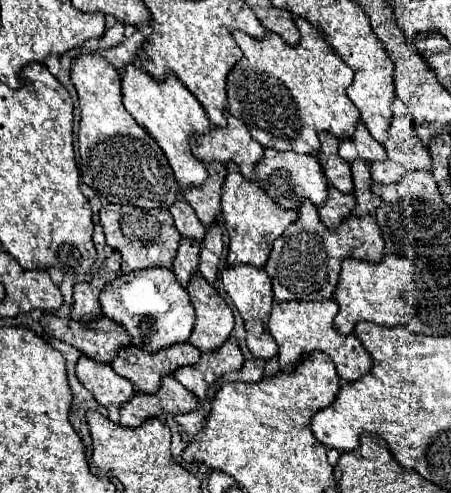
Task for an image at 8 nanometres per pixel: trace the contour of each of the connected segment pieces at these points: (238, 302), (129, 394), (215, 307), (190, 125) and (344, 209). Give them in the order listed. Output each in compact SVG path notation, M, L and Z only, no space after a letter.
M234 265L222 271L222 285L228 293L228 297L232 299L232 303L236 305L236 309L240 311L244 325L246 325L246 343L250 353L256 359L272 359L278 353L278 345L274 341L274 337L268 331L268 319L270 319L270 311L274 305L274 297L272 297L272 287L270 287L270 277L266 275L264 269L256 269L252 265Z
M84 355L78 359L76 375L102 407L120 407L134 397L134 387L128 379L122 379L112 371L112 367L96 363Z
M194 275L186 291L190 293L190 301L196 309L196 325L188 343L202 353L220 349L234 331L232 309L200 275Z
M128 65L122 75L122 101L126 111L136 119L136 123L148 131L148 135L158 143L158 147L164 151L174 177L182 191L188 191L192 187L202 187L208 179L206 165L198 161L192 155L190 139L192 135L204 135L210 131L210 119L204 113L204 107L198 103L196 97L190 95L186 87L176 77L164 79L162 83L152 79L144 69L138 65Z
M334 187L328 189L328 201L318 209L320 211L320 219L328 229L336 229L346 217L352 215L352 209L356 207L356 197L354 195L344 195L340 191L336 191Z

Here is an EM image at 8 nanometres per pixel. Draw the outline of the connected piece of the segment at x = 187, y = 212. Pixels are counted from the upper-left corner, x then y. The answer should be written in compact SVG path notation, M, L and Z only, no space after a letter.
M176 201L172 207L168 207L172 217L174 217L174 225L176 229L180 231L182 237L186 239L192 239L192 241L204 241L204 235L206 235L206 227L200 223L200 219L196 217L194 209L188 205L188 203L182 203L182 201Z

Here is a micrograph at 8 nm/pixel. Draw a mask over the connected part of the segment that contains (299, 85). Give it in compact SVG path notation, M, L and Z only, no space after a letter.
M296 17L296 25L298 25L298 31L300 31L300 43L298 43L296 47L288 47L288 45L282 41L282 37L278 37L278 35L274 35L274 33L266 35L264 39L254 39L254 37L246 35L244 31L234 31L234 33L232 33L234 41L240 45L240 49L242 49L242 53L244 53L244 59L240 59L240 61L236 63L236 67L234 67L234 69L230 71L230 75L228 75L228 111L230 111L234 117L238 117L240 121L244 121L244 125L246 125L248 131L250 131L250 135L252 135L264 149L272 147L272 149L276 149L276 151L296 151L296 153L306 153L306 155L318 155L318 151L320 151L320 139L318 139L318 135L320 135L322 131L326 131L326 133L330 133L330 135L334 135L336 139L342 141L342 139L348 139L348 135L352 135L354 129L356 129L356 125L360 123L360 111L356 111L354 103L352 103L352 101L348 99L348 95L346 95L346 89L352 85L354 73L350 71L350 67L348 67L346 63L340 61L340 57L330 49L330 45L324 41L322 33L320 33L310 21L306 21L306 19L302 19L302 17Z

